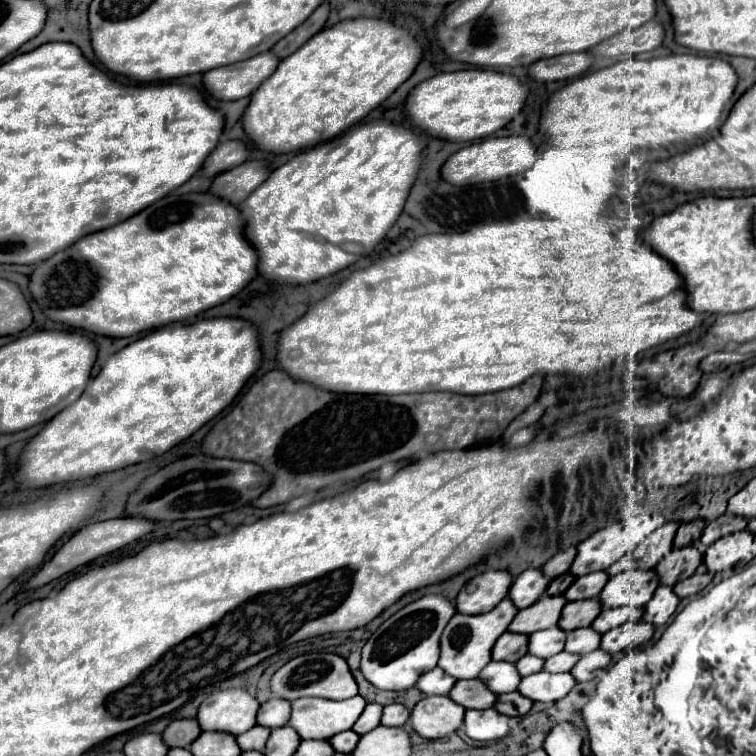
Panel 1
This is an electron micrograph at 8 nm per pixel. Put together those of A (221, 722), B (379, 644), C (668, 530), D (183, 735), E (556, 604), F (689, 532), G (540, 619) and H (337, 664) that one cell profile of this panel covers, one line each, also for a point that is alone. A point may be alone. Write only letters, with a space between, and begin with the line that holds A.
A
B
C
D
E G
F
H

